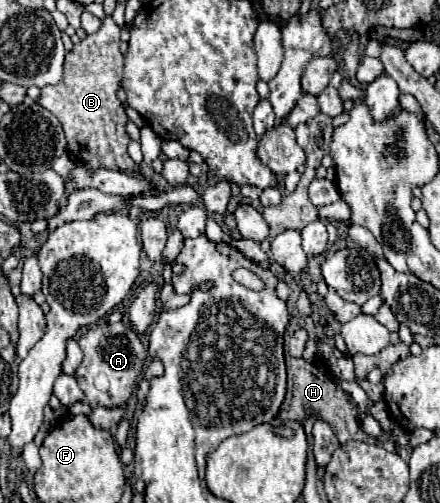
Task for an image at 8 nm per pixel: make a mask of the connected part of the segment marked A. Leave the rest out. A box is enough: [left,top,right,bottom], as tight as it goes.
[75,322,147,408]

